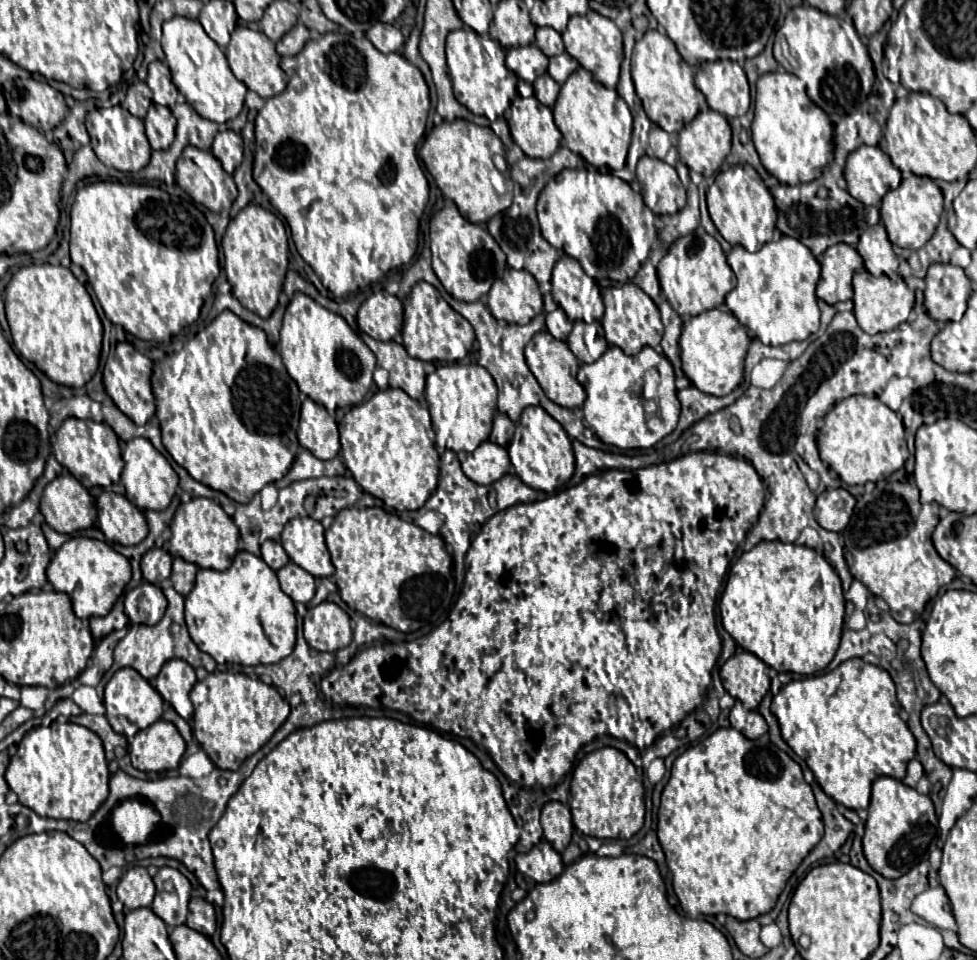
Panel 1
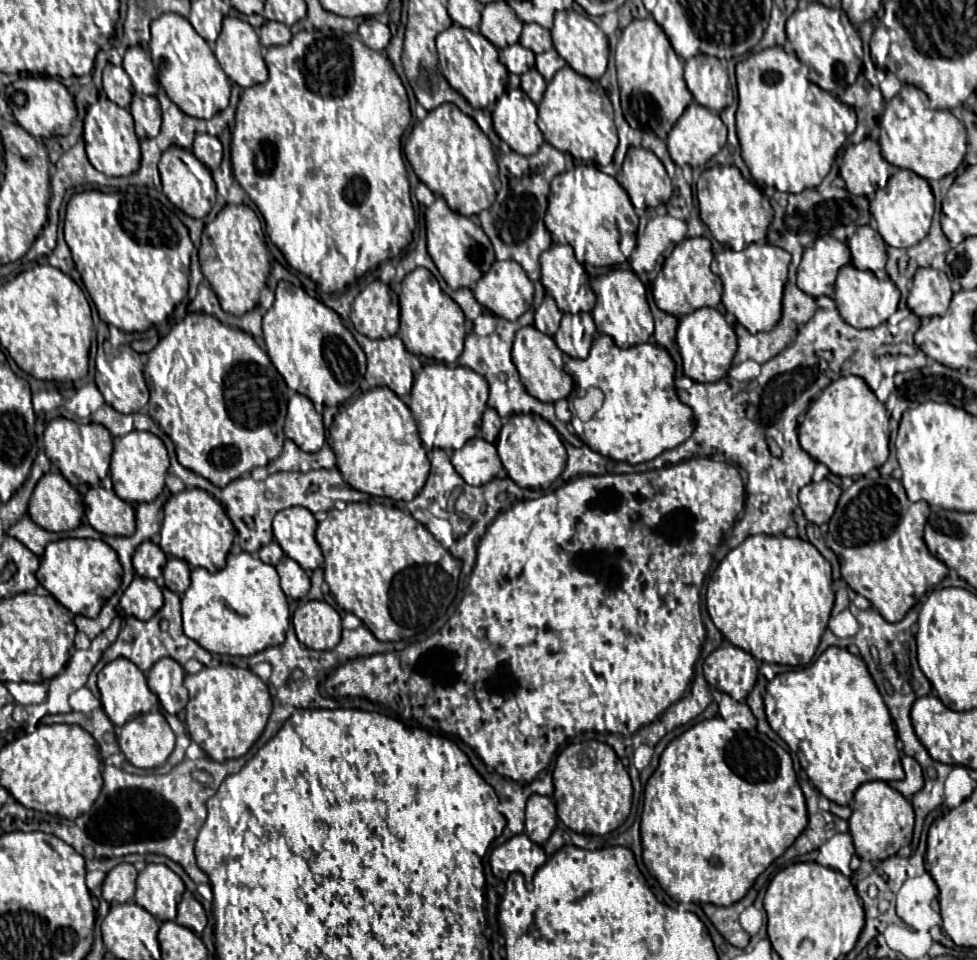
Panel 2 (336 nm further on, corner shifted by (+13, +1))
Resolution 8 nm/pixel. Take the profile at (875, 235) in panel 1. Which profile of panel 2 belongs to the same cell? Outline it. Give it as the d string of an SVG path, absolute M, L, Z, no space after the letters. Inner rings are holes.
M858 226L856 234L848 240L852 264L858 270L882 270L886 266L886 244L872 226Z

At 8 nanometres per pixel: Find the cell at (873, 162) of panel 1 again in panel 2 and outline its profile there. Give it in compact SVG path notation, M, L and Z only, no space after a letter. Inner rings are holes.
M866 138L864 142L850 144L846 148L842 156L840 176L846 182L848 192L872 198L876 188L886 186L894 170L896 168L882 158L878 142Z

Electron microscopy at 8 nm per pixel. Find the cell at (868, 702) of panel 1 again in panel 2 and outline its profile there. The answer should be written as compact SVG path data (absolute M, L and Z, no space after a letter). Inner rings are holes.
M830 646L810 666L778 674L772 682L768 682L763 700L766 718L772 730L788 744L792 752L796 752L800 766L810 776L810 782L828 800L840 806L848 806L854 798L856 788L864 782L904 780L900 750L896 746L894 722L860 656L854 656L844 648Z

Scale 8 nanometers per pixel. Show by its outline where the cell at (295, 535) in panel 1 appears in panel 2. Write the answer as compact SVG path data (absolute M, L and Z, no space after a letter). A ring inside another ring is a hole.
M302 506L280 510L274 516L272 528L274 540L280 544L286 556L298 560L298 564L302 564L302 568L306 570L316 570L322 566L324 556L314 538L316 518L310 510Z

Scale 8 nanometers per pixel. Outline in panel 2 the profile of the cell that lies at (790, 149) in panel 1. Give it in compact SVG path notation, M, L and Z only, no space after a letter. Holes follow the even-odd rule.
M780 46L750 54L740 62L736 82L736 130L752 179L780 192L802 192L818 186L830 172L840 146L856 129L855 111L808 82L808 68Z

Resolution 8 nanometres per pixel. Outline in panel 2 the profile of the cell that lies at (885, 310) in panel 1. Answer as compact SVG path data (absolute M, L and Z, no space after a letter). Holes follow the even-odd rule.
M850 264L838 272L834 302L840 316L854 328L876 328L886 322L896 312L900 296L898 288L889 278L879 280L872 272L862 272Z

